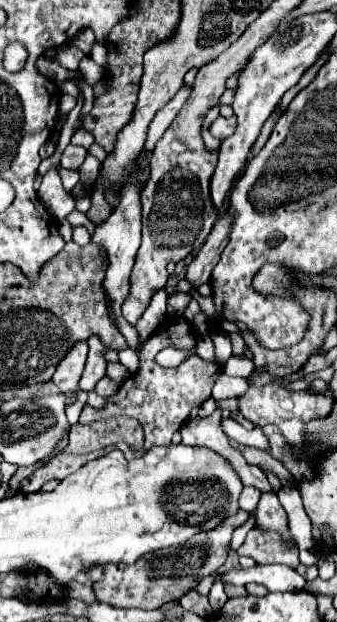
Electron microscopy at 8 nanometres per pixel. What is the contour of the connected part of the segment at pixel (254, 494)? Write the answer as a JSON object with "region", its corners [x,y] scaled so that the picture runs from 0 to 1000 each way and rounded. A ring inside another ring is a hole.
{"region":[[[727,781],[721,791],[715,791],[715,801],[709,801],[709,817],[733,820],[733,823],[751,823],[763,807],[769,807],[769,797],[774,797],[774,788],[757,785],[757,781]]]}

